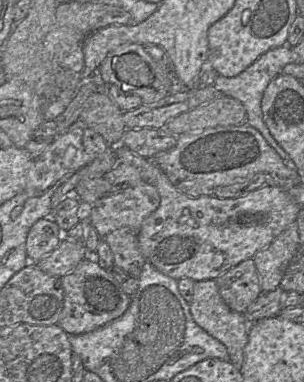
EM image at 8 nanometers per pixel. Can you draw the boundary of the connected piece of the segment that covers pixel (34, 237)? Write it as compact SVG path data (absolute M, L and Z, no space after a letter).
M47 217L39 219L30 228L26 239L26 253L31 261L38 262L51 253L60 243L59 226Z

